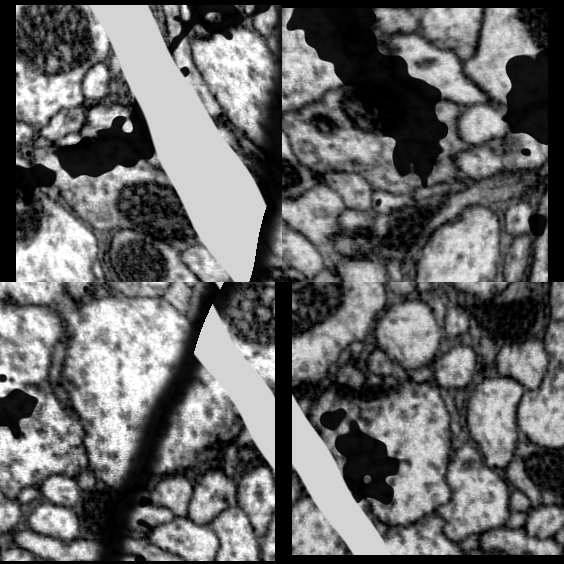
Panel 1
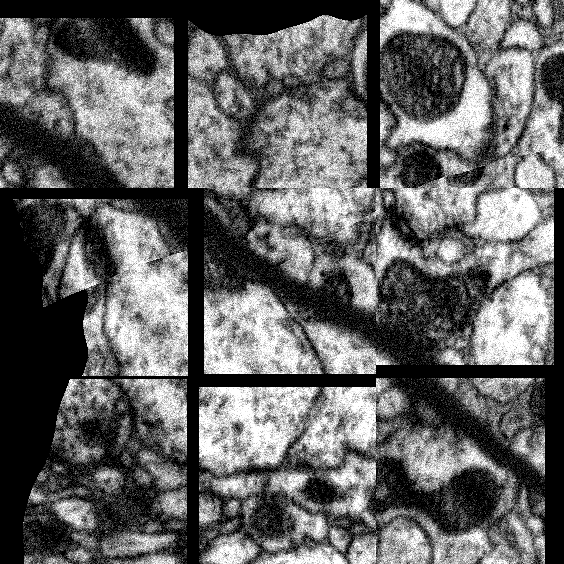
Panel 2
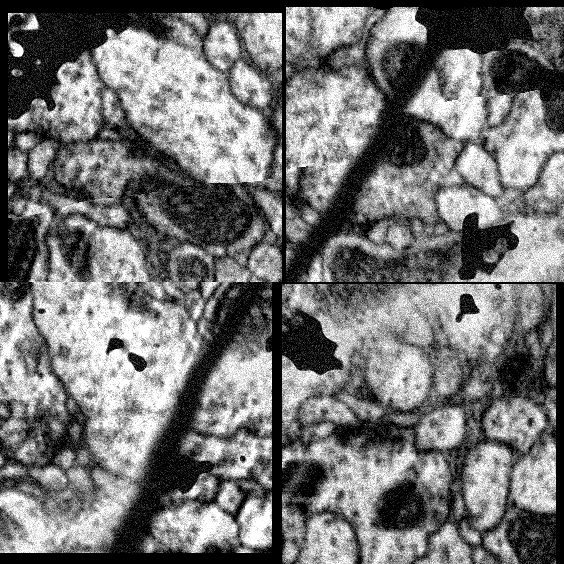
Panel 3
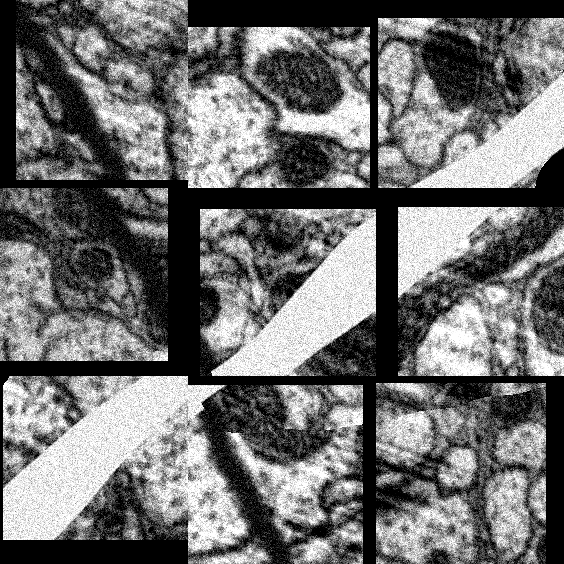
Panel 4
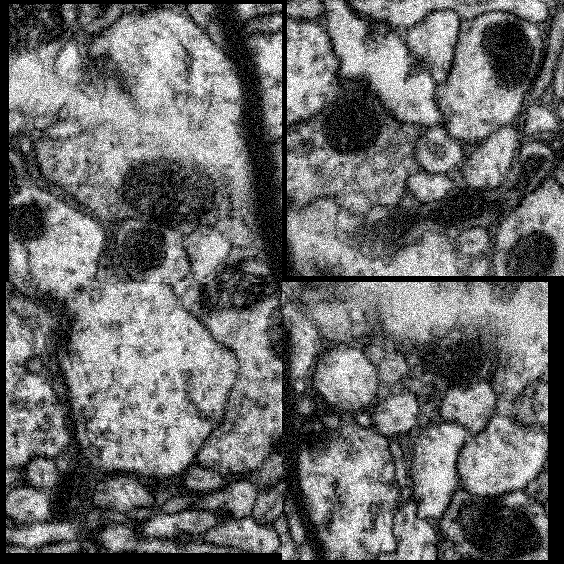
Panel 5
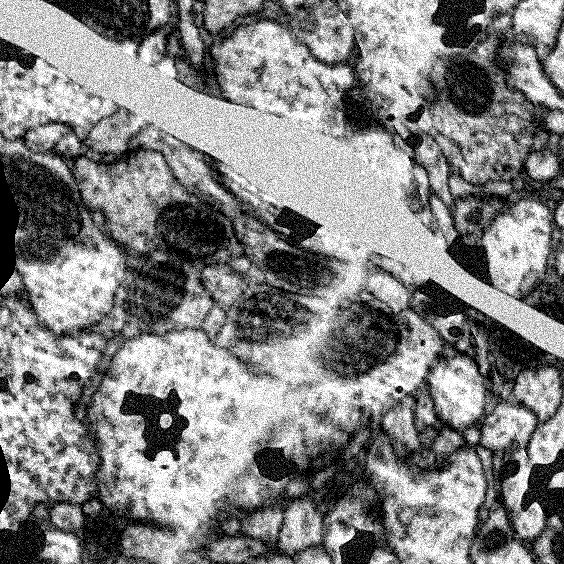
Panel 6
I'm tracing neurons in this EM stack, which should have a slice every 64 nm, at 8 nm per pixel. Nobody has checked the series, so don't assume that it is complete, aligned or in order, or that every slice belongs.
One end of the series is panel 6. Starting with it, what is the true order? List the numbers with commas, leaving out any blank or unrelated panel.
6, 1, 5, 4, 3, 2

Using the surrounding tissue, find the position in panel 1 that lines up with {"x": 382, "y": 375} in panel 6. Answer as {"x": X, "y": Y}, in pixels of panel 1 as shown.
{"x": 325, "y": 330}

